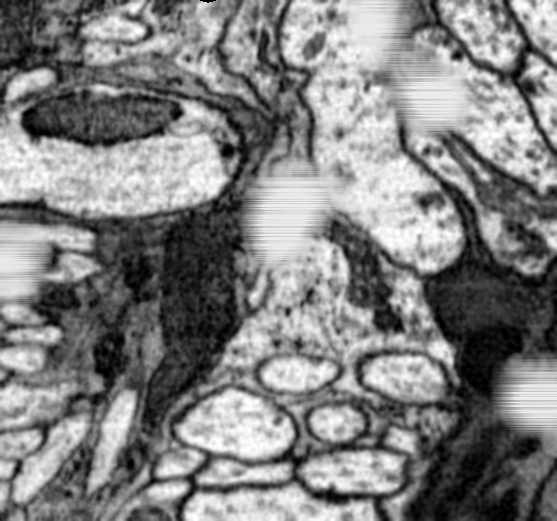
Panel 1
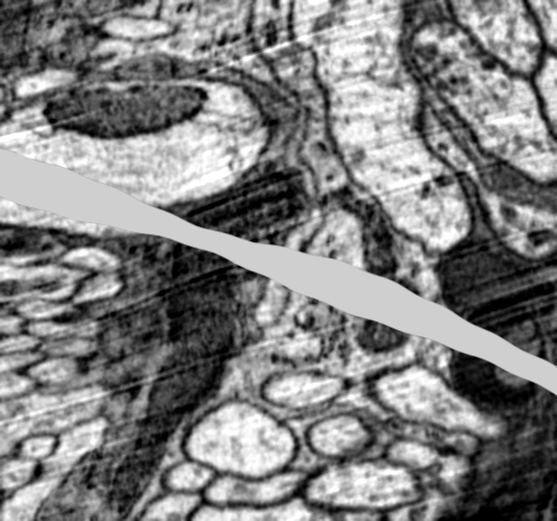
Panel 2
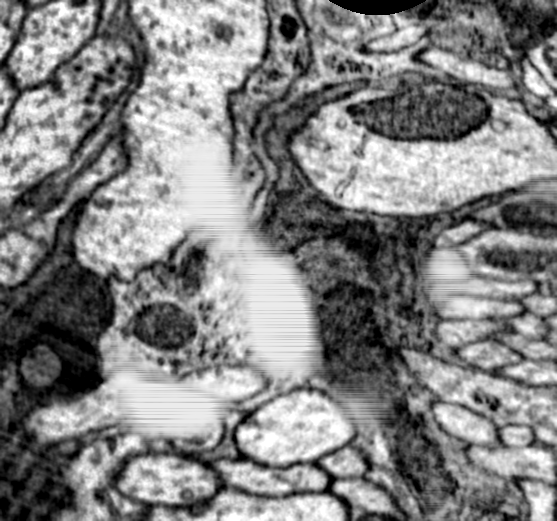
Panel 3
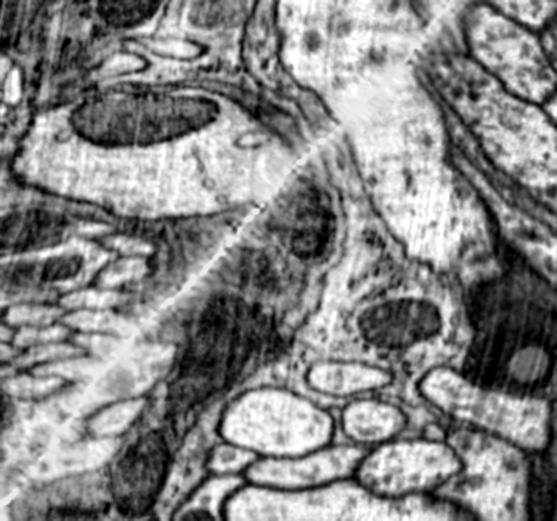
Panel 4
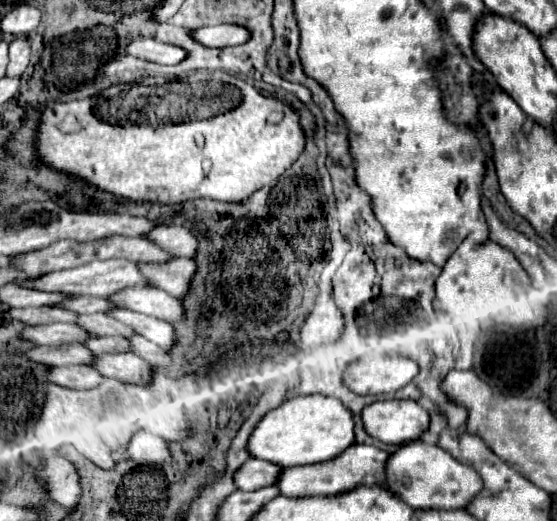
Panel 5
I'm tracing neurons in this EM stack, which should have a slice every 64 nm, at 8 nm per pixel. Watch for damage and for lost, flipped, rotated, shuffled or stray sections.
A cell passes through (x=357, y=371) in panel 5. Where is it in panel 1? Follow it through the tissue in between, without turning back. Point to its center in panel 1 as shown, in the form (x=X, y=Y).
(x=289, y=375)

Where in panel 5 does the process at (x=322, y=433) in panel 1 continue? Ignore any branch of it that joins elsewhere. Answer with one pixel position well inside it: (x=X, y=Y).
(x=391, y=422)

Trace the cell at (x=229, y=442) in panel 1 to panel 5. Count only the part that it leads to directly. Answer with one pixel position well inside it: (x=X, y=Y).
(x=305, y=431)

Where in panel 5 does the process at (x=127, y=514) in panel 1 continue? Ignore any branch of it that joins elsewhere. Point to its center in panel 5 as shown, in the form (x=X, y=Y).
(x=232, y=518)

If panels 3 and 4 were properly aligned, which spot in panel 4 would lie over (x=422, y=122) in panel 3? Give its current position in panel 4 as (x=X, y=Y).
(x=129, y=128)

